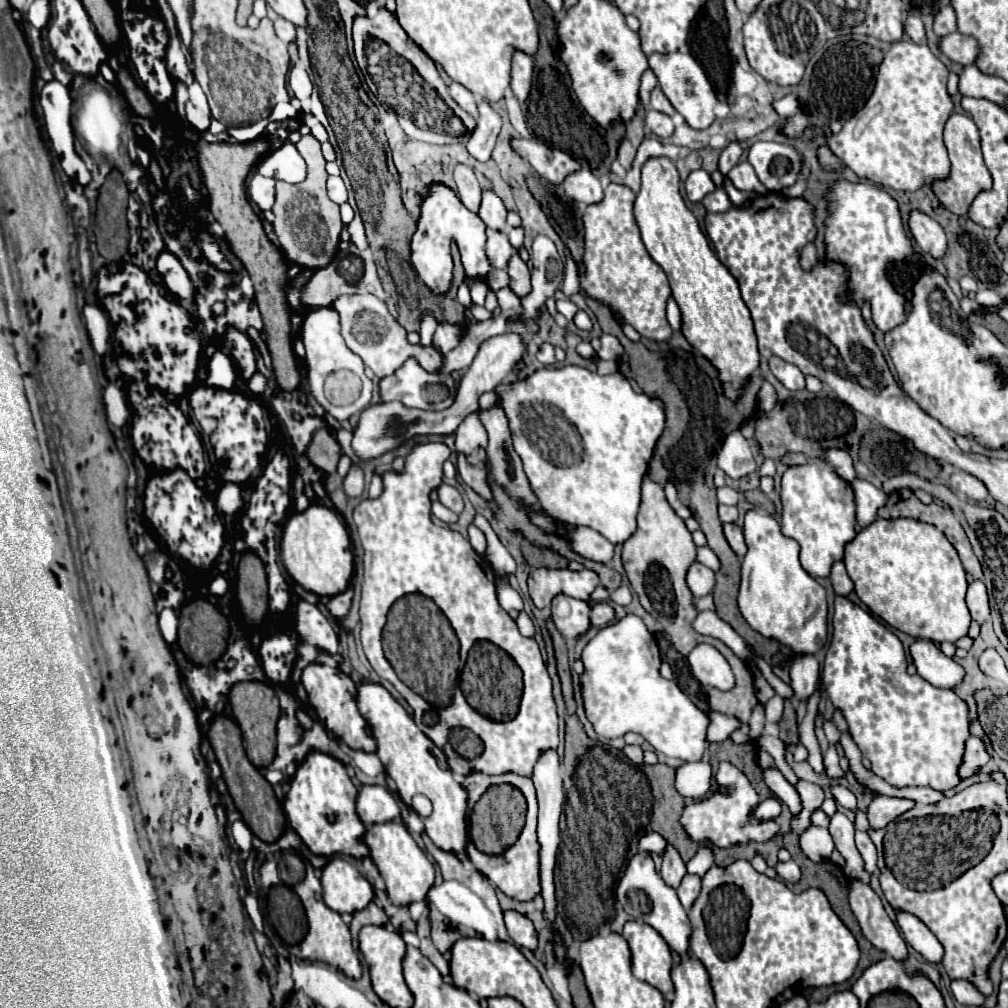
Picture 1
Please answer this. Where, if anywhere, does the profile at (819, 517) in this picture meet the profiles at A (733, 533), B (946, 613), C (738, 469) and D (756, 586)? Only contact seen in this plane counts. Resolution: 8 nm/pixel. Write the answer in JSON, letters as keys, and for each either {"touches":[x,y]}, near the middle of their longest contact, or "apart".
{"A":"apart","B":{"touches":[846,545]},"C":"apart","D":{"touches":[799,549]}}

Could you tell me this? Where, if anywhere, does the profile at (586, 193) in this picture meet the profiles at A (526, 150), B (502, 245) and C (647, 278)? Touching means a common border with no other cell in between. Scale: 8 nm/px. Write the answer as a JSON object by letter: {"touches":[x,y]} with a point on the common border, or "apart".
{"A":{"touches":[572,172]},"B":"apart","C":{"touches":[601,198]}}

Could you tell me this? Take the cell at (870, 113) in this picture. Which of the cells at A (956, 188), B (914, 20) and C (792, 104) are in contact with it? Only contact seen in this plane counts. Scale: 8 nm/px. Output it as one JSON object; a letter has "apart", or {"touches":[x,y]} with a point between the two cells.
{"A":{"touches":[946,150]},"B":{"touches":[914,41]},"C":"apart"}

